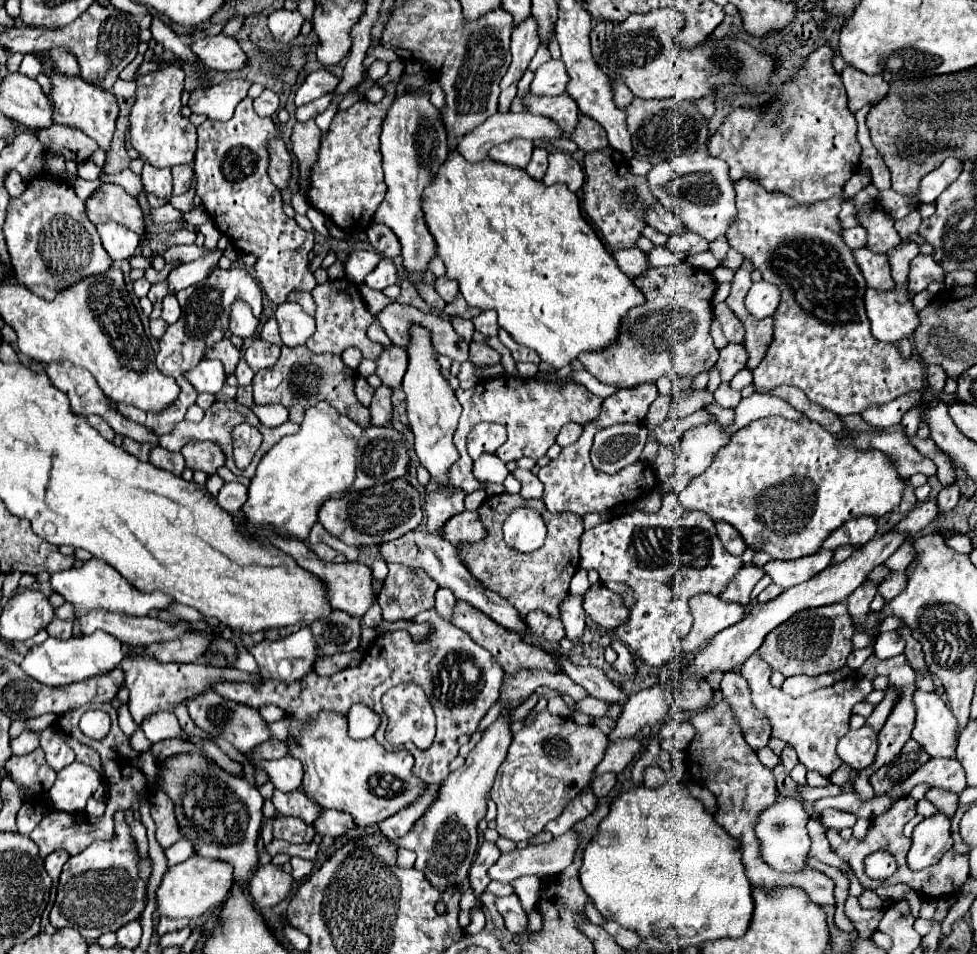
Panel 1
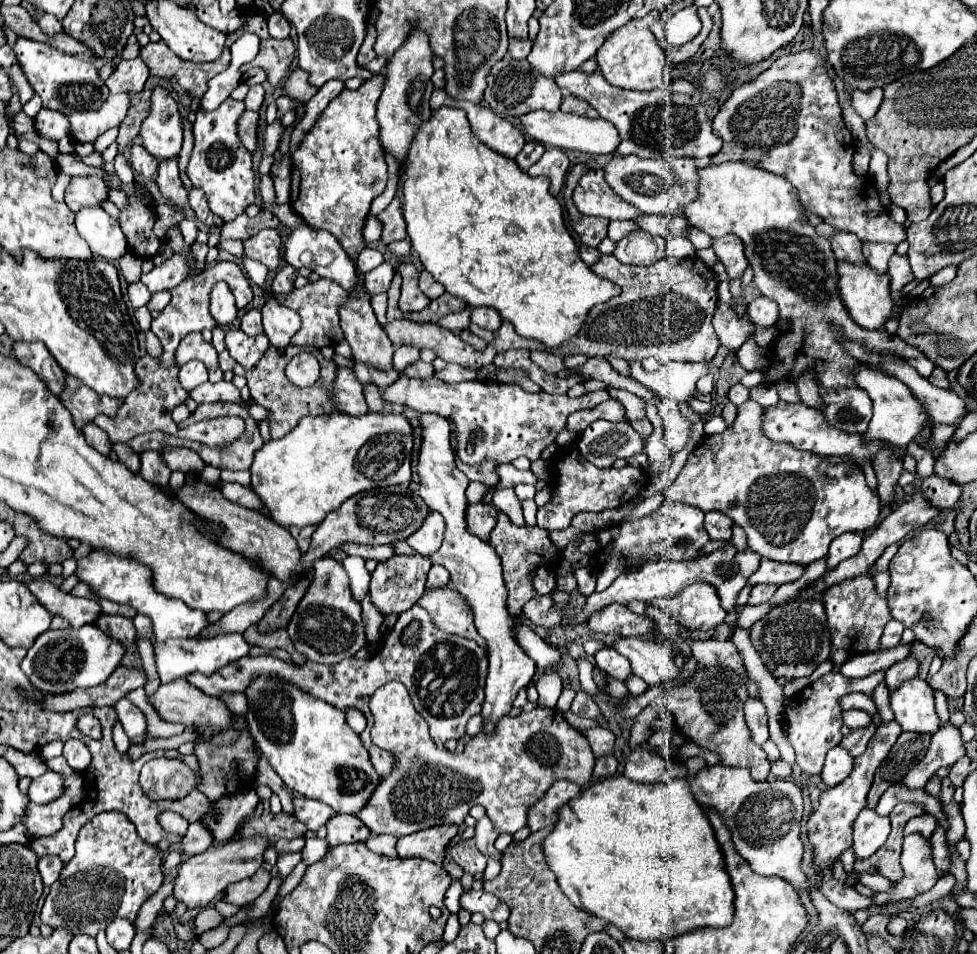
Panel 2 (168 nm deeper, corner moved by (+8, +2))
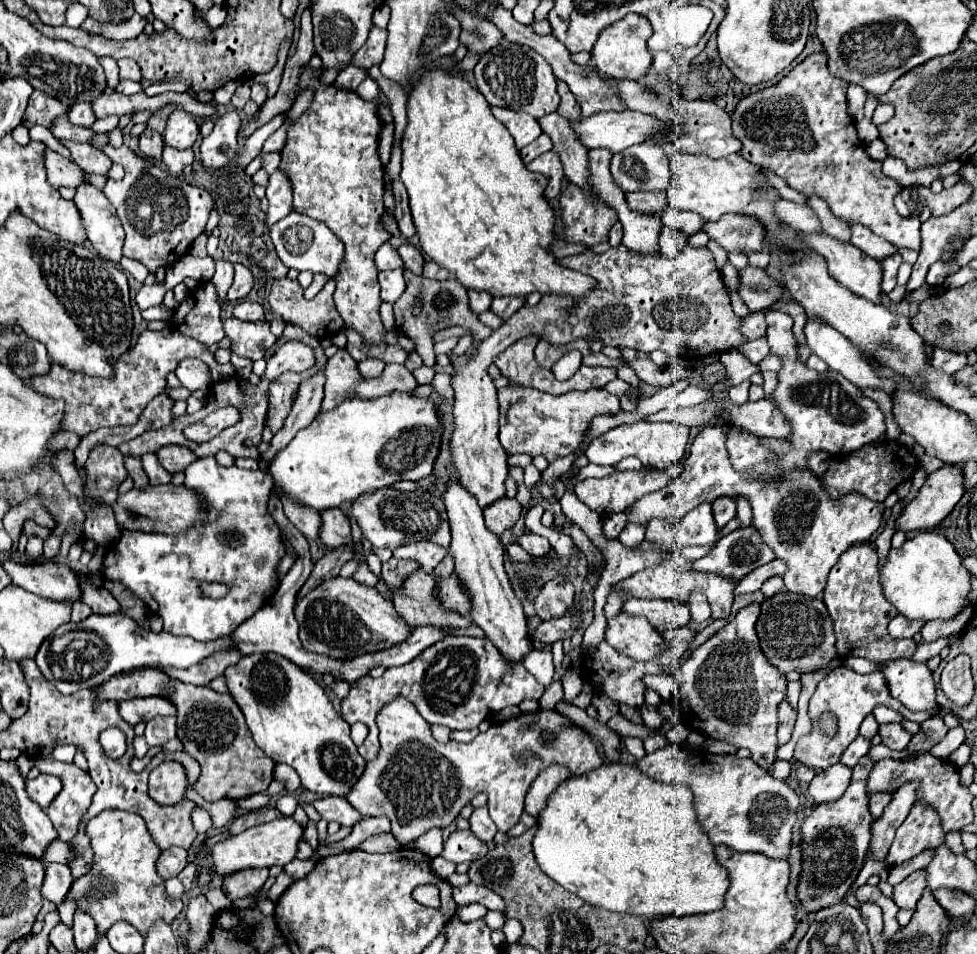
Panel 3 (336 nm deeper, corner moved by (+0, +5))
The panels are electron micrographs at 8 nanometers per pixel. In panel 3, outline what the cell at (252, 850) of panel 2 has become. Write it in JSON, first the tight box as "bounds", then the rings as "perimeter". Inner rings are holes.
{"bounds":[212,818,304,878],"perimeter":[[[276,818],[272,822],[248,828],[238,836],[230,836],[212,848],[214,874],[218,874],[220,878],[226,878],[246,868],[272,868],[272,866],[282,868],[294,858],[298,850],[298,840],[302,838],[302,834],[304,834],[304,828],[294,818]]]}

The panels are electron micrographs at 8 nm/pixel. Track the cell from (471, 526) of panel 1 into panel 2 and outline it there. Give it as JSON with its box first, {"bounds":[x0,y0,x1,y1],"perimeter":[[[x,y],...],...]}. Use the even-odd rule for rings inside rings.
{"bounds":[466,503,500,539],"perimeter":[[[474,503],[474,505],[468,505],[466,521],[468,521],[470,533],[474,533],[480,539],[488,539],[490,531],[496,525],[498,511],[500,509],[496,505],[492,505],[492,503]]]}

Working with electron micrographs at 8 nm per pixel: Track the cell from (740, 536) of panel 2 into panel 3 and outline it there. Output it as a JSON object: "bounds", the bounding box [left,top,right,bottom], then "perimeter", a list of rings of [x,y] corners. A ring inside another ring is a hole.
{"bounds":[736,498,752,528],"perimeter":[[[738,498],[736,502],[738,502],[738,514],[736,514],[736,518],[738,518],[740,526],[746,528],[752,522],[752,508],[750,508],[748,500],[744,500],[744,498]]]}

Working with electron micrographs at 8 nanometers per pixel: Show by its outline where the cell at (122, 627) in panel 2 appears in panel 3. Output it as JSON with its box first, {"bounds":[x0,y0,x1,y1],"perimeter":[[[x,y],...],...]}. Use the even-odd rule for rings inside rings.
{"bounds":[82,582,120,614],"perimeter":[[[82,582],[82,602],[92,608],[94,614],[116,614],[120,612],[120,604],[106,588],[94,588]]]}

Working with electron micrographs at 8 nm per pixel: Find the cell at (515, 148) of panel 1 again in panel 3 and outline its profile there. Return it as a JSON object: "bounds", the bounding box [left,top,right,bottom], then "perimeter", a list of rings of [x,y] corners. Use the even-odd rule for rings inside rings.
{"bounds":[492,108,542,150],"perimeter":[[[492,108],[492,116],[506,126],[506,130],[516,140],[518,150],[528,146],[530,142],[534,142],[542,134],[538,120],[534,120],[530,114],[512,112],[512,110],[506,110],[506,108]]]}

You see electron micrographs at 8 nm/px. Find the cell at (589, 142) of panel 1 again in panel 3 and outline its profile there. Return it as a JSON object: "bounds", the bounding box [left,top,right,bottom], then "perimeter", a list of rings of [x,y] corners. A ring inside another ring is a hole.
{"bounds":[558,80,582,118],"perimeter":[[[558,80],[558,94],[561,100],[558,114],[564,114],[566,118],[578,118],[580,112],[582,112],[582,108],[578,106],[574,94],[570,92],[570,88],[562,80]]]}

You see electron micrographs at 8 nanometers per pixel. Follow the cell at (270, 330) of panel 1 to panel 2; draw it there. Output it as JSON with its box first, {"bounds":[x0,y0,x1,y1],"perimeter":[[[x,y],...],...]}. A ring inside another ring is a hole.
{"bounds":[240,309,262,335],"perimeter":[[[250,309],[242,315],[240,319],[240,329],[246,335],[258,335],[262,333],[262,319],[260,319],[260,311],[258,309]]]}

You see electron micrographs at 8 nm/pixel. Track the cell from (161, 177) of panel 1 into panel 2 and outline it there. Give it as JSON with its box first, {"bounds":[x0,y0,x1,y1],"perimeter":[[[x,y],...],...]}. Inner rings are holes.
{"bounds":[130,143,158,177],"perimeter":[[[134,143],[130,149],[130,165],[140,177],[156,177],[158,159],[150,157],[150,153],[146,149],[142,149],[142,145],[138,145],[138,143]]]}

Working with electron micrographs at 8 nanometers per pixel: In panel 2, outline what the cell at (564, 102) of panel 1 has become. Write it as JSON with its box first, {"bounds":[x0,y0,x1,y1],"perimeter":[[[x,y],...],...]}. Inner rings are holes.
{"bounds":[484,55,562,119],"perimeter":[[[506,55],[504,59],[496,61],[496,65],[492,65],[490,73],[486,75],[484,99],[486,99],[484,103],[488,103],[488,107],[494,113],[498,113],[500,117],[512,119],[512,117],[522,117],[534,109],[558,111],[560,101],[562,101],[562,91],[550,77],[544,77],[542,73],[532,69],[528,61],[516,61],[510,55]],[[512,99],[524,99],[524,101],[512,105]]]}

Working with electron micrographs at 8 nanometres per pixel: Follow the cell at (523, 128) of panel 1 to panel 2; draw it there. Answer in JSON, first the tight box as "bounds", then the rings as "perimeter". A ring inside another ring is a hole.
{"bounds":[520,111,620,155],"perimeter":[[[534,111],[526,117],[520,117],[520,123],[524,125],[524,131],[530,139],[546,145],[546,147],[558,147],[558,149],[574,149],[588,155],[610,155],[616,151],[620,143],[620,135],[616,127],[606,119],[590,119],[574,113],[562,113],[562,111]]]}

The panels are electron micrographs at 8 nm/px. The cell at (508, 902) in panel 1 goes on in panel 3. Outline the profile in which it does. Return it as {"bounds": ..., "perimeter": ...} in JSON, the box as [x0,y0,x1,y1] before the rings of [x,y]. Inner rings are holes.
{"bounds":[454,884,506,910],"perimeter":[[[466,884],[466,886],[458,886],[454,888],[454,900],[458,906],[468,906],[468,904],[484,904],[488,910],[504,910],[506,902],[502,902],[502,898],[498,898],[498,894],[494,894],[492,890],[486,890],[486,886],[476,886],[476,884]]]}

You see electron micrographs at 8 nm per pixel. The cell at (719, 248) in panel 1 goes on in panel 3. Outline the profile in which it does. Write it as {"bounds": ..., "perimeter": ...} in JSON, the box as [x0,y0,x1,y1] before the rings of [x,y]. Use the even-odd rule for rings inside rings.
{"bounds":[662,208,706,236],"perimeter":[[[668,208],[666,214],[662,216],[662,222],[666,222],[666,226],[674,228],[674,230],[680,230],[682,234],[686,236],[692,236],[696,232],[702,230],[702,226],[706,224],[702,216],[694,214],[694,212],[684,212],[684,210],[674,210],[674,208]]]}

